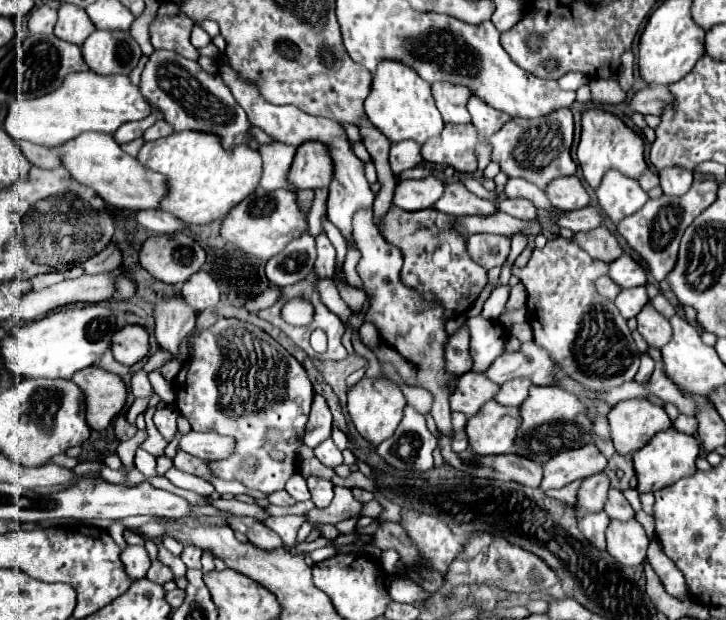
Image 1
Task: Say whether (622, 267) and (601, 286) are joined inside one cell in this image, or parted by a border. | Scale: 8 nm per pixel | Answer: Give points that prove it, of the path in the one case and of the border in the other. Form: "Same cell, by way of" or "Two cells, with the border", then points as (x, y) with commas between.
Two cells, with the border (606, 275), (606, 277), (609, 277), (611, 280), (613, 280), (613, 282), (615, 282), (615, 284), (617, 284), (617, 286), (620, 286), (622, 289)

